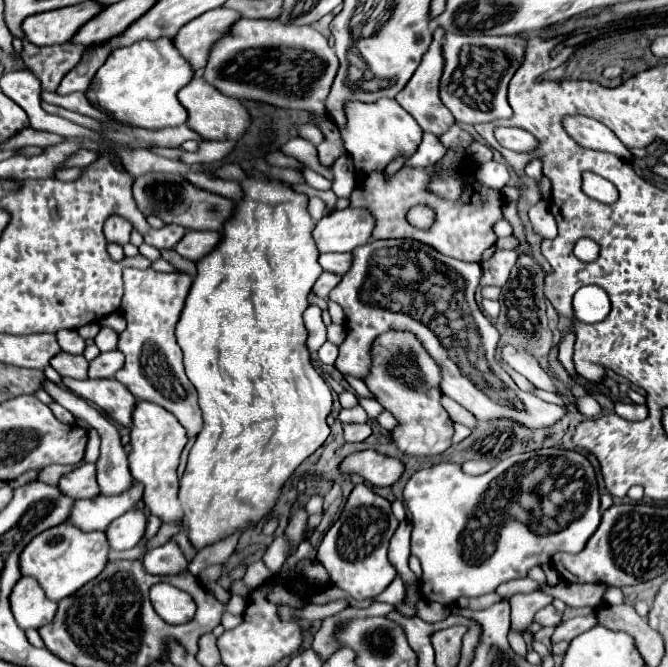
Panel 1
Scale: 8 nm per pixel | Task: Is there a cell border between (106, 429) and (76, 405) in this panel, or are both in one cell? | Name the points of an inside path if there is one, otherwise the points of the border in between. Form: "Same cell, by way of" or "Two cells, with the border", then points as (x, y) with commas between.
Same cell, by way of (91, 418)

